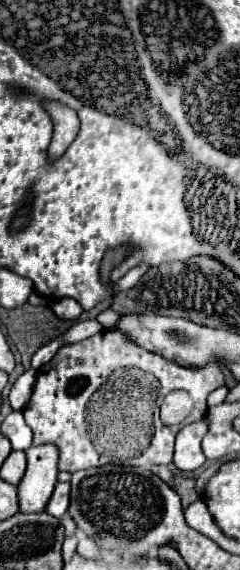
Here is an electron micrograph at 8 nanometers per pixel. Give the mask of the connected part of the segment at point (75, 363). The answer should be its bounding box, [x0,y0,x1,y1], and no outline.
[24,329,224,471]

